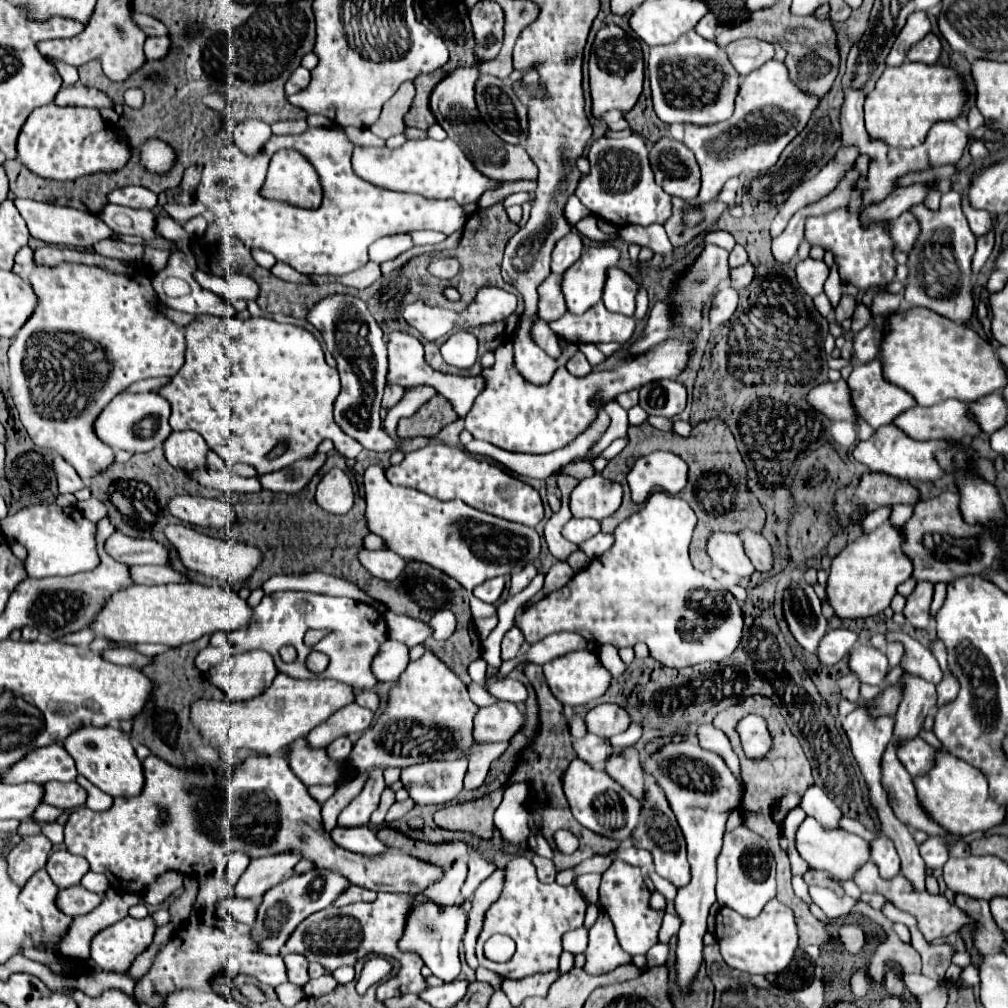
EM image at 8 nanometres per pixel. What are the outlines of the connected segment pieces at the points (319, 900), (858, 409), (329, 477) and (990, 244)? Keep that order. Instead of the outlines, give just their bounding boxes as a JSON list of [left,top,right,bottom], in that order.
[[251,873,349,955],[847,359,915,429],[317,469,353,515],[973,228,994,275]]

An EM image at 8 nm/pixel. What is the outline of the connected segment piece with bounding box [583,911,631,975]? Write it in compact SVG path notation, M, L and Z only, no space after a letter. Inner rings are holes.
M601 911L597 923L589 929L589 945L585 949L583 969L589 975L601 975L629 961L631 961L631 955L621 949L613 931L613 923L609 921L607 913Z

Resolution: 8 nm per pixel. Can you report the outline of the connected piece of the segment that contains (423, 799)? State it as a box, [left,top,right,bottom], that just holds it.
[401,761,467,805]

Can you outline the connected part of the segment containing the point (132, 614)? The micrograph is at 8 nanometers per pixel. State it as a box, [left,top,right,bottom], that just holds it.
[89,583,251,647]

